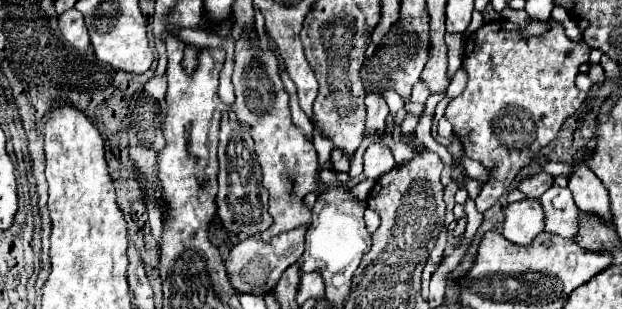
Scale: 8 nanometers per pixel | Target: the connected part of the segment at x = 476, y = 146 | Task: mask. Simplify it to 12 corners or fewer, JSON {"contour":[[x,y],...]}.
{"contour":[[562,24],[470,34],[444,117],[484,212],[586,100]]}

